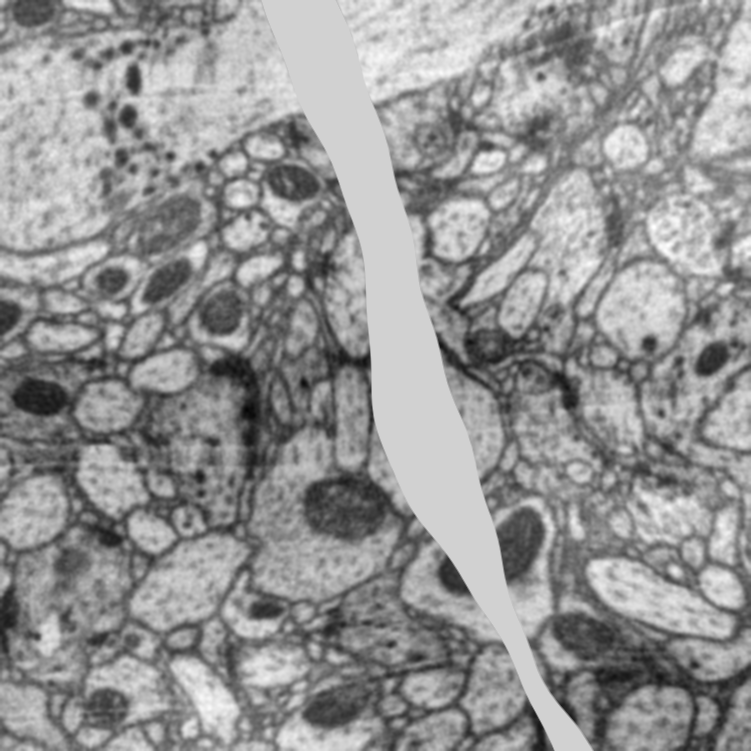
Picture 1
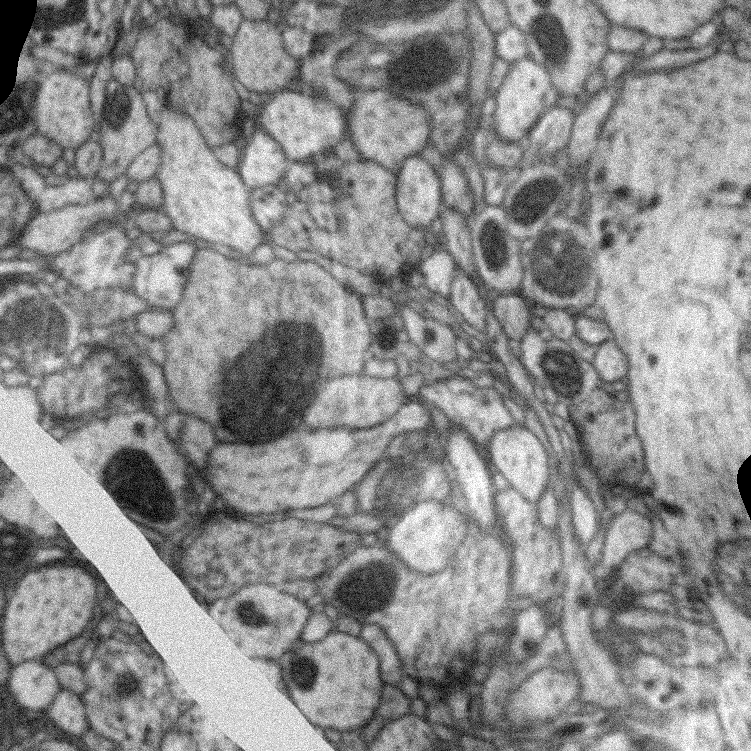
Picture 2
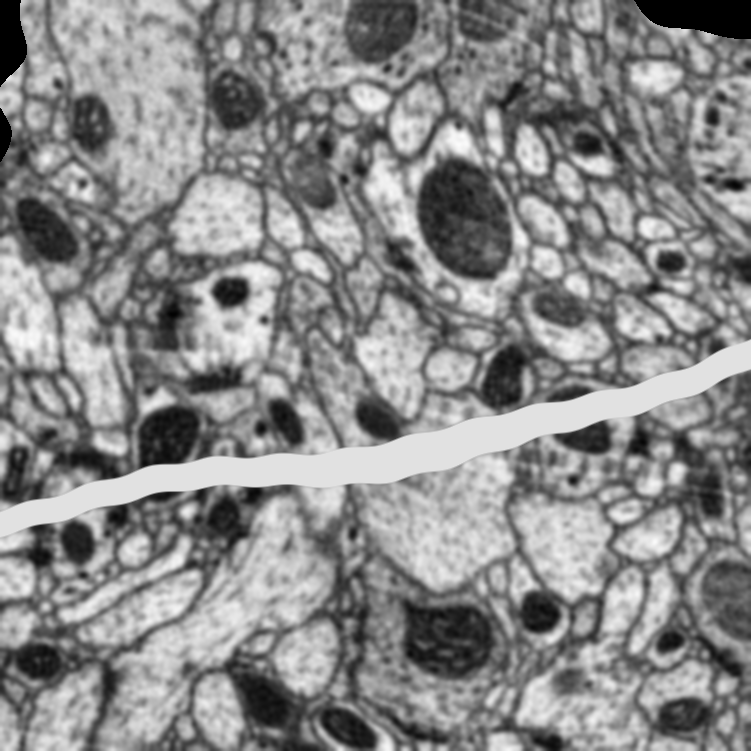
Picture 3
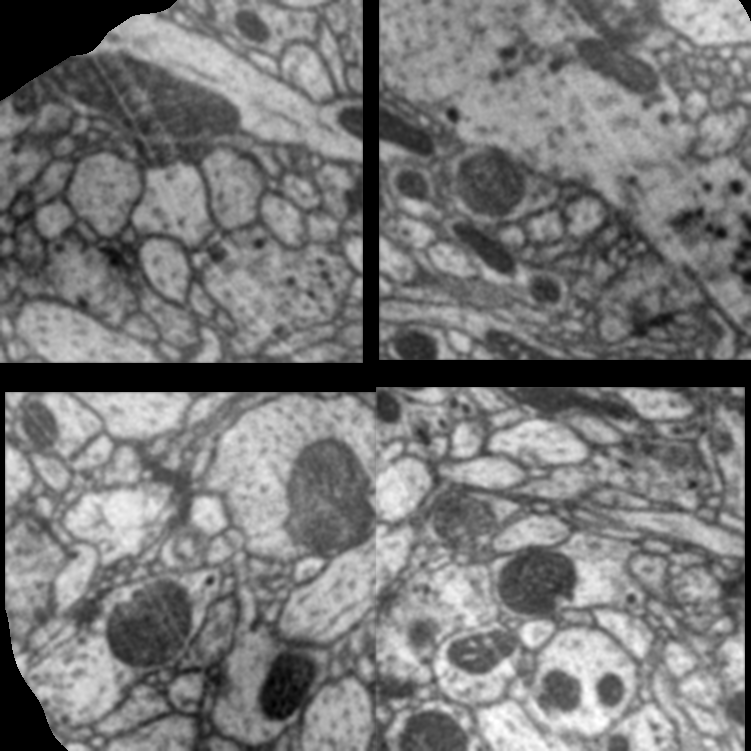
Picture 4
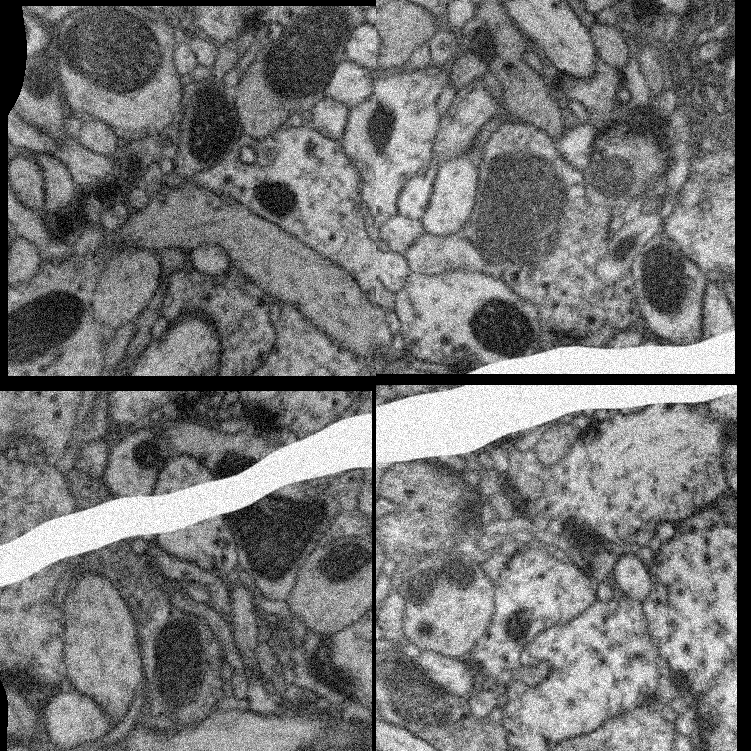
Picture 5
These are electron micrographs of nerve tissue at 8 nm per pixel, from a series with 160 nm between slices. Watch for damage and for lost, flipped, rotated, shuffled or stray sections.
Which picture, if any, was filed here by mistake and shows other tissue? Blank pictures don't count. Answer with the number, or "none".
5

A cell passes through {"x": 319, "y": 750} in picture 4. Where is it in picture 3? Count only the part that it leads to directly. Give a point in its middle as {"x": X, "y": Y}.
{"x": 169, "y": 599}

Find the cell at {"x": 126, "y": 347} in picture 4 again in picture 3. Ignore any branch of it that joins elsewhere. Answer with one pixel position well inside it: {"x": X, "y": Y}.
{"x": 566, "y": 542}

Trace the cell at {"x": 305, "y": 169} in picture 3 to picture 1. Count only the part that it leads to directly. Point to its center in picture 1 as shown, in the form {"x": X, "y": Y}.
{"x": 524, "y": 300}

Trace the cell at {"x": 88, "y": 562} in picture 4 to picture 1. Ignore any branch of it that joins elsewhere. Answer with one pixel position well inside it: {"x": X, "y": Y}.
{"x": 218, "y": 710}

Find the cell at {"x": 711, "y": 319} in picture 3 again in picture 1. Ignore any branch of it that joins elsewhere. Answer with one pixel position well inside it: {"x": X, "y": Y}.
{"x": 48, "y": 337}

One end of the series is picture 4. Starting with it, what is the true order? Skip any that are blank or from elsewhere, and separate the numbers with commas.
4, 2, 1, 3

